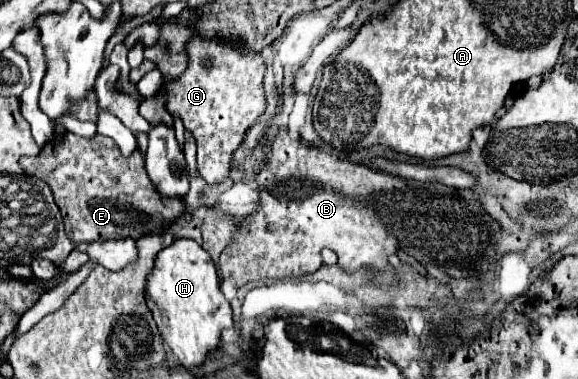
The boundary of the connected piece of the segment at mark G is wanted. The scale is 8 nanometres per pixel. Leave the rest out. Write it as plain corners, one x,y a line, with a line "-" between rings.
194,37
188,47
190,63
178,81
168,85
168,111
178,113
184,127
194,133
198,145
198,171
210,183
228,177
230,157
244,141
244,133
264,113
266,99
262,89
264,59
260,53
242,53
220,39
206,41

